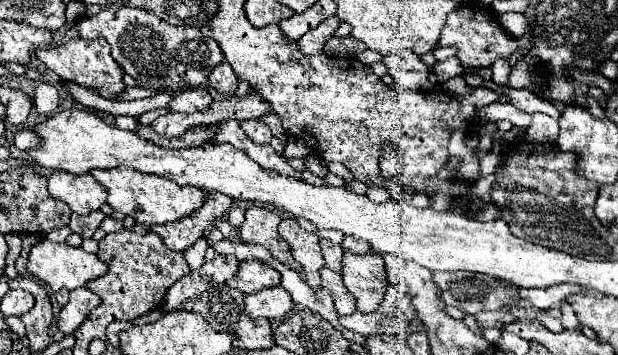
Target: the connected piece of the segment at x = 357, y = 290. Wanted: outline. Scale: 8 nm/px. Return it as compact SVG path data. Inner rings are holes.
M349 251L343 253L341 261L343 269L343 285L355 297L357 311L371 313L379 307L385 297L387 277L385 277L385 263L375 253L353 255Z

